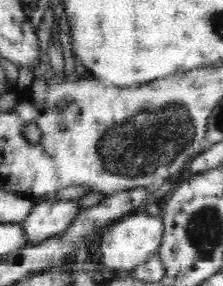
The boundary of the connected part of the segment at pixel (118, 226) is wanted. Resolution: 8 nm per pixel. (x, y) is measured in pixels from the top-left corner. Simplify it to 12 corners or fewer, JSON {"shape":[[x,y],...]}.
{"shape":[[128,214],[100,240],[110,270],[130,270],[157,253],[161,217]]}

